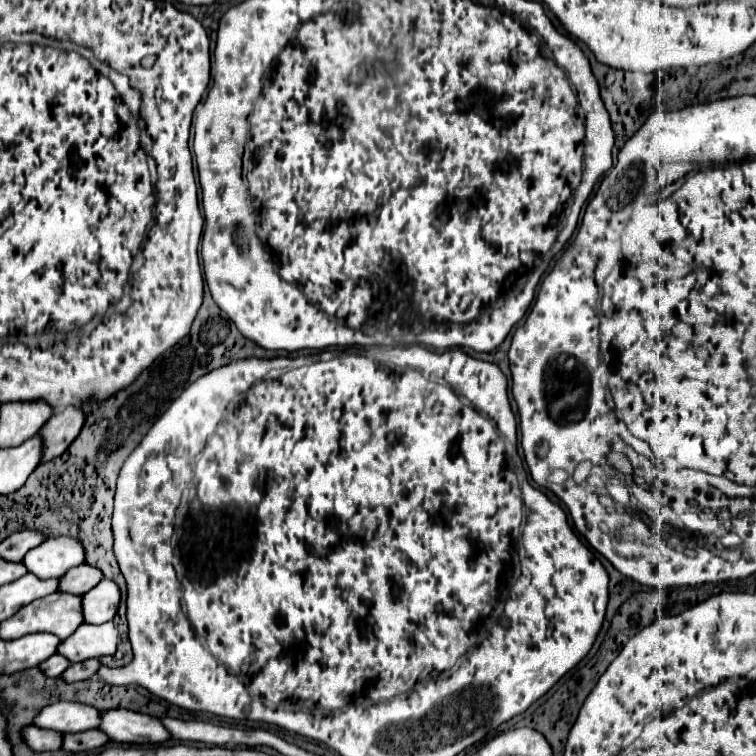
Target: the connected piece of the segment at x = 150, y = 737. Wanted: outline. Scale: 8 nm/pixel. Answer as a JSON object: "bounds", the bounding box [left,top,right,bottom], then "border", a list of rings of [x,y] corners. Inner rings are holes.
{"bounds":[98,709,170,743],"border":[[[128,709],[102,711],[98,729],[118,743],[164,743],[170,737],[158,719]]]}

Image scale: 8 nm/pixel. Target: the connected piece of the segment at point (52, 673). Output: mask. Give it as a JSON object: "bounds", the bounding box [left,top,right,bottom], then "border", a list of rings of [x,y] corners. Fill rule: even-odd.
{"bounds":[38,653,70,677],"border":[[[54,653],[50,659],[42,661],[42,663],[38,665],[38,669],[40,669],[44,675],[48,675],[48,677],[58,677],[68,665],[70,665],[68,659],[64,659],[62,655],[56,655],[56,653]]]}

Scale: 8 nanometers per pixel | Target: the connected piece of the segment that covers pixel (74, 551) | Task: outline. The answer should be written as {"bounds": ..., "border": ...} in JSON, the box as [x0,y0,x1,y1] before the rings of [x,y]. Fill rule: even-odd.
{"bounds":[22,537,84,579],"border":[[[70,537],[46,539],[38,547],[30,549],[22,559],[28,573],[38,579],[56,579],[68,569],[84,563],[84,547],[80,541]]]}

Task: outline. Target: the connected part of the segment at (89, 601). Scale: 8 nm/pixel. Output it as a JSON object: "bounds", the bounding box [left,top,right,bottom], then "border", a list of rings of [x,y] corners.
{"bounds":[82,579,120,623],"border":[[[108,579],[100,581],[88,593],[82,595],[82,617],[84,623],[104,623],[112,621],[116,607],[120,603],[120,591],[116,583]]]}

